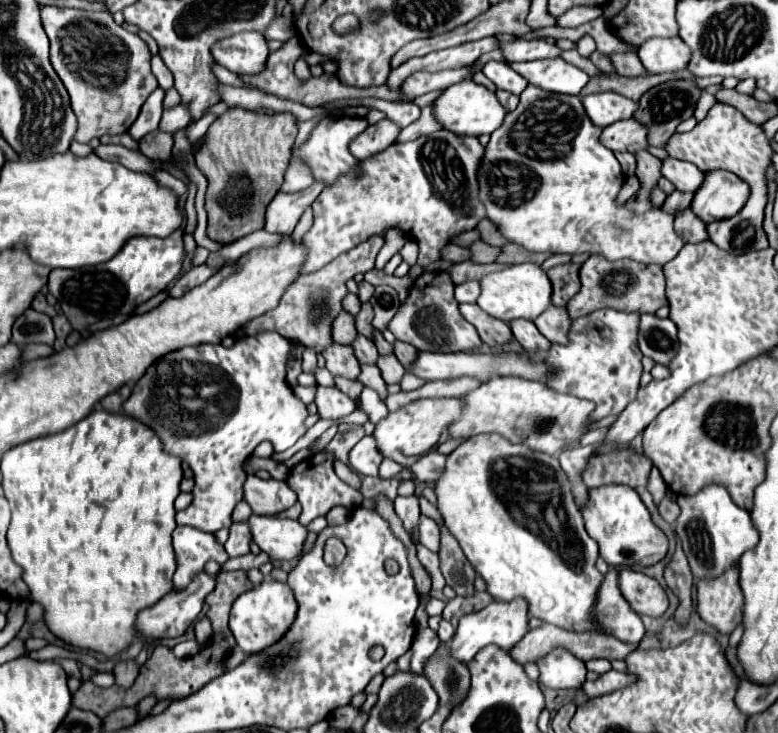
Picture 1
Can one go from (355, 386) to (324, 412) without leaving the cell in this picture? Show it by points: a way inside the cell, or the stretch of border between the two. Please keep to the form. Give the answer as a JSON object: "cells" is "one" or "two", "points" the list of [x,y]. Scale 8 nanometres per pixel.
{"cells":"two","points":[[336,386],[337,389],[340,389],[345,395],[347,395],[347,397],[349,397],[349,399],[352,399],[353,403],[357,407]]}

